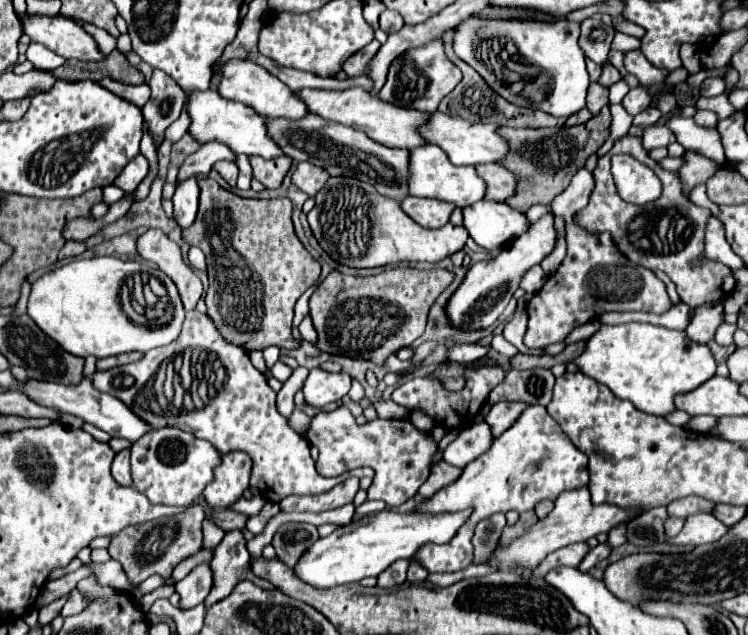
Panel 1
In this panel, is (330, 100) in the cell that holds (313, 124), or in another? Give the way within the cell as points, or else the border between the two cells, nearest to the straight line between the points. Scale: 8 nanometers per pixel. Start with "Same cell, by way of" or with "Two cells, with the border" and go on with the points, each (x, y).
Two cells, with the border (309, 113), (321, 115), (324, 119), (334, 121), (334, 123), (353, 127), (365, 133), (376, 143), (394, 148)

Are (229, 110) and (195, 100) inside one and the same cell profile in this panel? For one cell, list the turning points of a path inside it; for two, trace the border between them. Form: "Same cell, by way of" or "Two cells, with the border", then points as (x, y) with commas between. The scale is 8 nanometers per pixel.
Same cell, by way of (211, 107)

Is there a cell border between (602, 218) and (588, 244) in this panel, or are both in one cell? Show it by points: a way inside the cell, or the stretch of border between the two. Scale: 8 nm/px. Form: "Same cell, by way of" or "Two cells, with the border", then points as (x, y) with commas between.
Two cells, with the border (578, 222), (579, 224), (582, 224), (582, 227), (586, 228), (591, 234), (602, 234), (603, 232), (607, 232), (607, 234), (612, 235), (614, 239)

